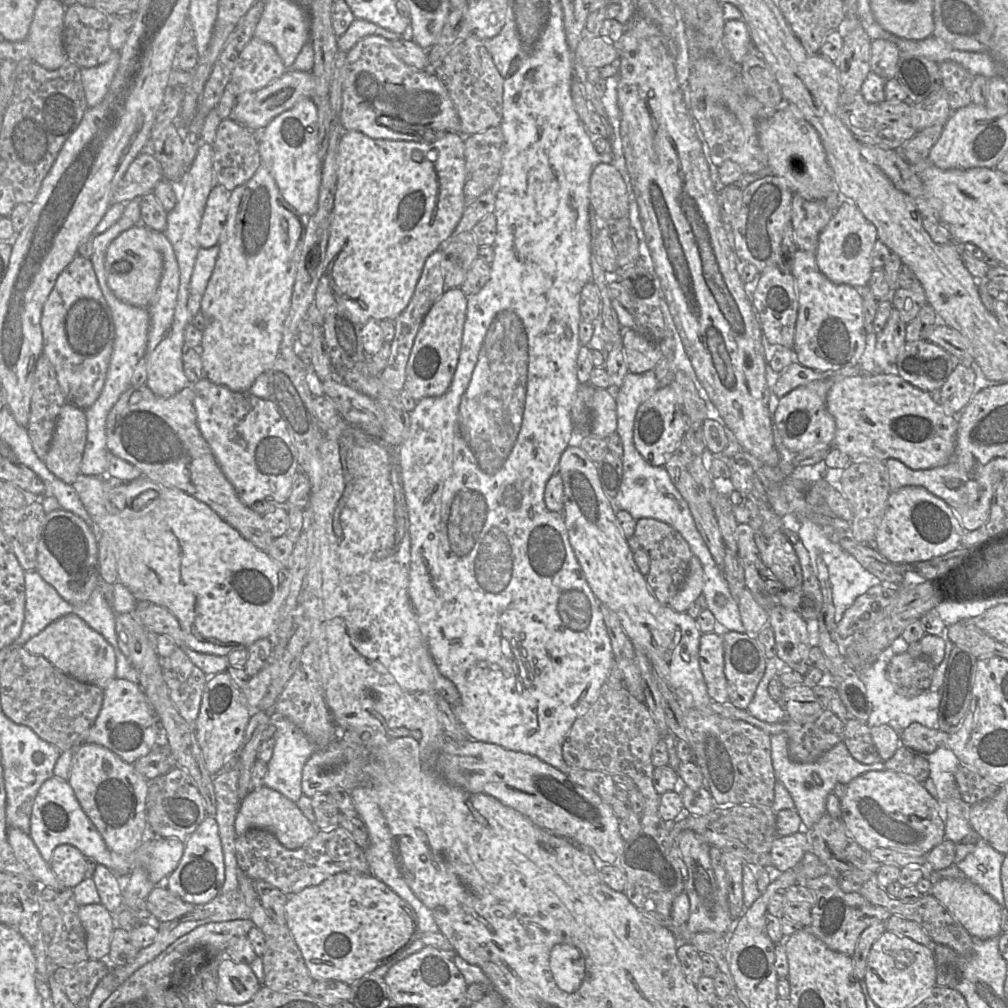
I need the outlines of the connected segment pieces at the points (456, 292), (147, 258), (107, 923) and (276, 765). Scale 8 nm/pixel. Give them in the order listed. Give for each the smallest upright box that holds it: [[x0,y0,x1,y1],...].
[[404,288,467,401],[105,224,163,308],[78,904,114,960],[244,710,317,828]]

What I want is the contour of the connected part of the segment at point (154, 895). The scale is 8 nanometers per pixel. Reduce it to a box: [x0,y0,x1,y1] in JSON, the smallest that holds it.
[146,885,196,922]

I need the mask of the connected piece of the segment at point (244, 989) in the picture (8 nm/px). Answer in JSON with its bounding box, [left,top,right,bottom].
[217,957,261,1005]

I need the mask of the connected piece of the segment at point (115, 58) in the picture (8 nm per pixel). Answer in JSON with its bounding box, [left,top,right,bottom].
[81,51,120,108]

